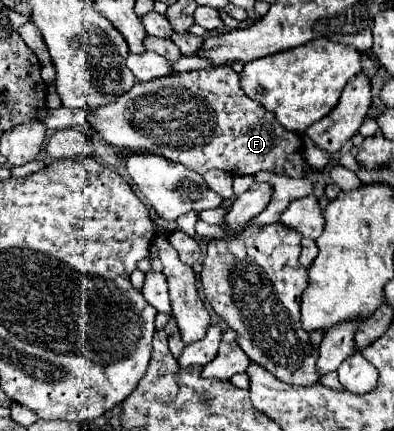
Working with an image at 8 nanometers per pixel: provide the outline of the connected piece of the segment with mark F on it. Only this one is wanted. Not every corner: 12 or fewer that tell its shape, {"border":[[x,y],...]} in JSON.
{"border":[[231,66],[137,82],[117,102],[51,110],[113,146],[305,176],[301,136]]}

